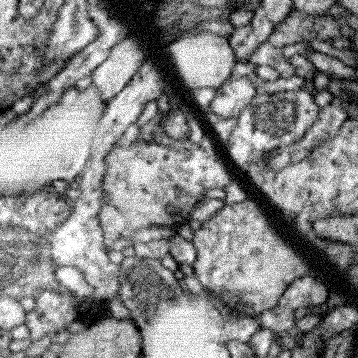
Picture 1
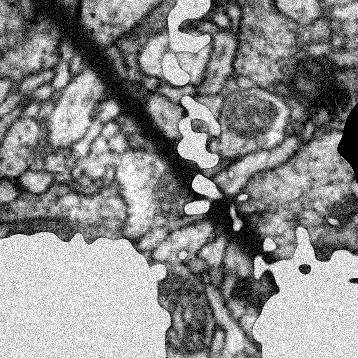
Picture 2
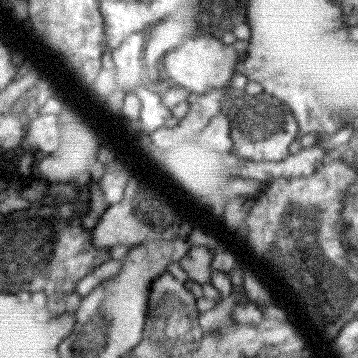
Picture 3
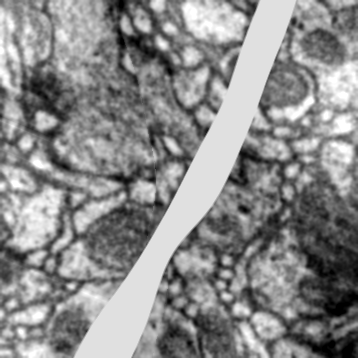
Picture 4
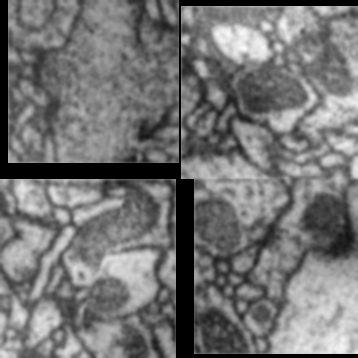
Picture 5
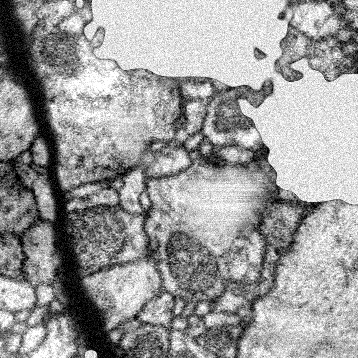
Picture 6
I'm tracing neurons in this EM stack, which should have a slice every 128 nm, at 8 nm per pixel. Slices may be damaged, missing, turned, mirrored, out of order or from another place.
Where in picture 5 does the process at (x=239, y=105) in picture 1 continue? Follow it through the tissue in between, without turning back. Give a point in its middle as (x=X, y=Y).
(x=256, y=141)

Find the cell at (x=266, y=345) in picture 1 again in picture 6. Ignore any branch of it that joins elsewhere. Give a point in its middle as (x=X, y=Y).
(x=212, y=320)

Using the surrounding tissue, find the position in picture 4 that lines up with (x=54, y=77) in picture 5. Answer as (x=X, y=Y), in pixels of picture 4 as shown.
(x=33, y=87)

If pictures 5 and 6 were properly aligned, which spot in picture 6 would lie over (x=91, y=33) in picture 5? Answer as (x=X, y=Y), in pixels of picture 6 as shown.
(x=57, y=45)

